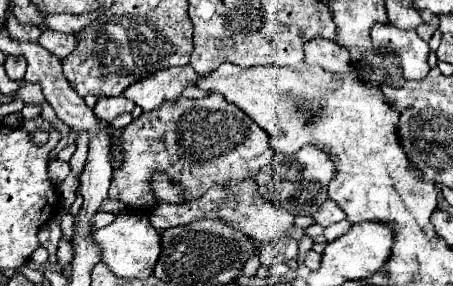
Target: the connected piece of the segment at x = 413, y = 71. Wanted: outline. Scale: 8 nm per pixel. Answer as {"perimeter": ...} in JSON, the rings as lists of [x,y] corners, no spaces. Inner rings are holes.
{"perimeter":[[[376,24],[376,28],[372,28],[372,44],[376,44],[378,52],[392,52],[400,60],[406,80],[424,78],[430,70],[426,64],[428,42],[416,32],[406,32],[392,24]]]}

